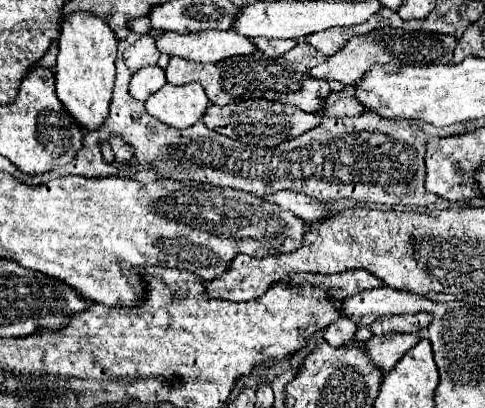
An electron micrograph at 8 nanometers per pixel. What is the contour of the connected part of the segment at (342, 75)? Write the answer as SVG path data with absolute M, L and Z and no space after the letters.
M374 29L374 33L356 35L348 41L348 49L340 49L332 57L328 57L322 65L316 65L310 73L316 79L324 81L340 81L342 85L354 85L370 65L386 65L386 63L398 63L398 65L436 65L436 63L452 63L452 51L456 47L456 39L450 35L438 35L438 33L410 33L404 29Z

